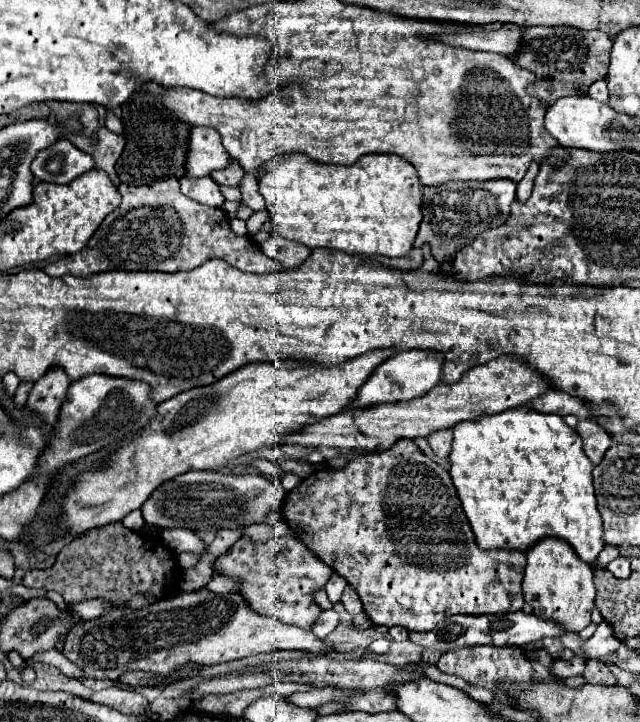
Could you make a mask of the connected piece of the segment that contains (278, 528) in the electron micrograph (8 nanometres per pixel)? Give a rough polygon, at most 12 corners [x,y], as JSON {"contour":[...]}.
{"contour":[[250,525],[252,541],[266,541],[290,533],[288,525]]}

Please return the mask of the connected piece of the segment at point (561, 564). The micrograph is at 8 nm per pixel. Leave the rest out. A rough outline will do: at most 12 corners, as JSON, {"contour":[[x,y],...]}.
{"contour":[[558,539],[528,555],[524,599],[540,619],[590,625],[592,567]]}

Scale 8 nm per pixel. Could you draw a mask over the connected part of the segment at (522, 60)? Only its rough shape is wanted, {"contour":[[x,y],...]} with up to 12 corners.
{"contour":[[528,27],[516,65],[552,105],[608,75],[604,31]]}

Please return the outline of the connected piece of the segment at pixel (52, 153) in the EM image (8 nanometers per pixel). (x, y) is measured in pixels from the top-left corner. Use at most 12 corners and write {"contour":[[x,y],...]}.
{"contour":[[68,139],[32,161],[36,179],[70,183],[94,167],[94,159]]}

